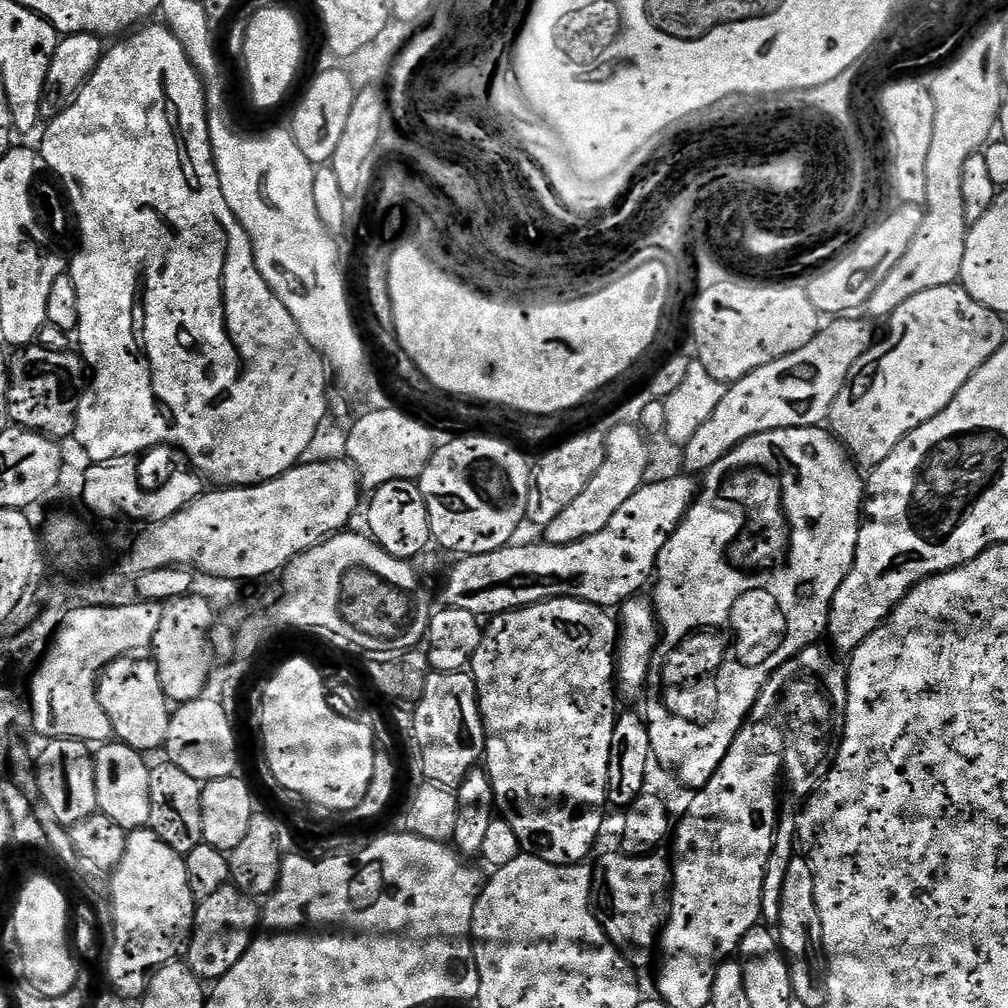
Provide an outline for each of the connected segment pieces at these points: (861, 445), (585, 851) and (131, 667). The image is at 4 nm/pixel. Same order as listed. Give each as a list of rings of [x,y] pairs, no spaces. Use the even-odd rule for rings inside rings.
[[[959,283],[950,286],[934,286],[934,290],[922,290],[922,294],[914,294],[914,298],[906,298],[906,302],[902,302],[902,306],[898,306],[898,310],[894,310],[891,316],[887,317],[888,333],[885,334],[884,340],[883,336],[877,339],[872,348],[866,350],[866,354],[862,354],[862,358],[858,358],[858,362],[854,362],[848,375],[848,381],[838,394],[838,398],[834,398],[834,406],[826,421],[827,427],[844,445],[848,455],[861,469],[871,470],[882,462],[886,462],[886,458],[890,458],[894,446],[898,446],[898,442],[902,442],[902,438],[906,438],[906,434],[910,434],[910,430],[918,430],[918,426],[922,426],[922,422],[930,422],[930,418],[934,418],[934,414],[946,410],[946,406],[950,406],[954,394],[958,394],[958,390],[962,390],[962,386],[966,386],[966,382],[970,382],[970,374],[974,374],[974,370],[978,370],[978,366],[982,366],[982,362],[988,361],[990,354],[994,354],[994,350],[1002,347],[1006,342],[1004,320],[1005,317],[1001,313],[982,306],[982,302],[974,302],[974,298],[970,298],[970,294]]]
[[[556,596],[525,608],[515,608],[487,621],[479,650],[474,654],[470,671],[476,679],[476,695],[480,697],[480,713],[484,719],[484,759],[490,782],[494,786],[499,815],[510,824],[525,853],[542,858],[551,864],[583,864],[589,858],[600,831],[604,828],[604,808],[608,802],[608,767],[614,742],[614,726],[618,715],[618,624],[611,611],[594,606],[585,600]]]
[[[124,656],[109,664],[100,675],[98,691],[115,739],[134,750],[151,754],[155,748],[163,749],[168,743],[173,709],[160,681],[155,659],[140,659],[144,658]]]

